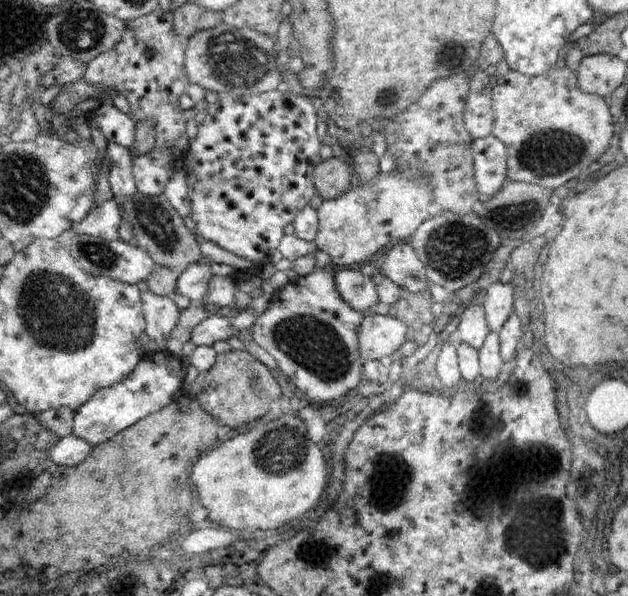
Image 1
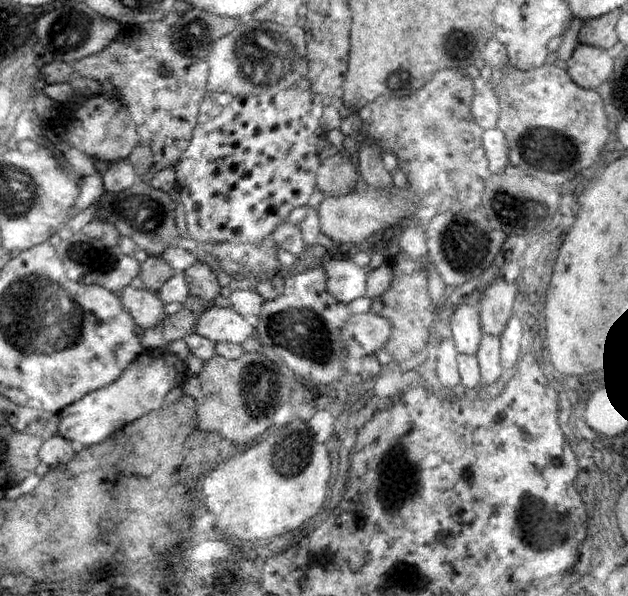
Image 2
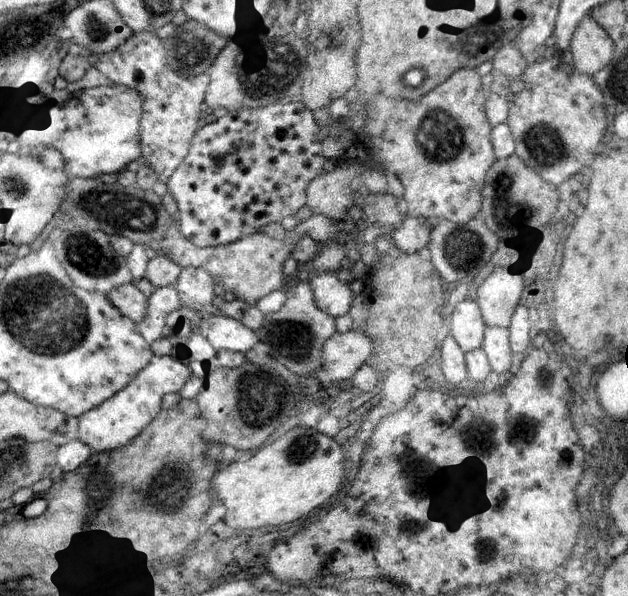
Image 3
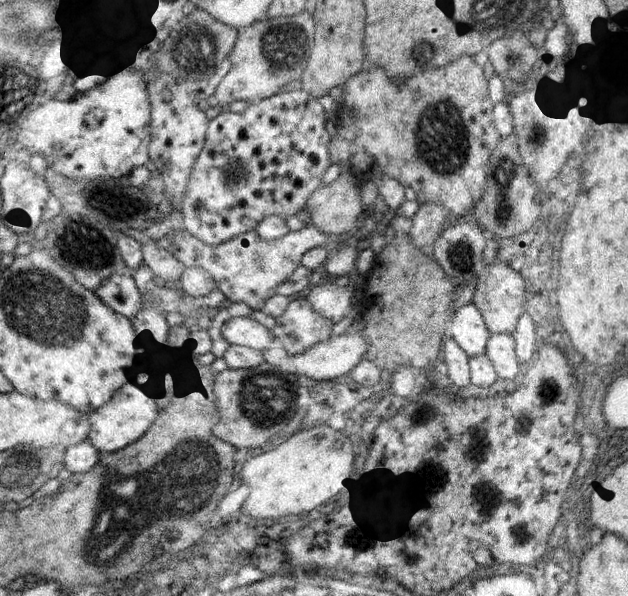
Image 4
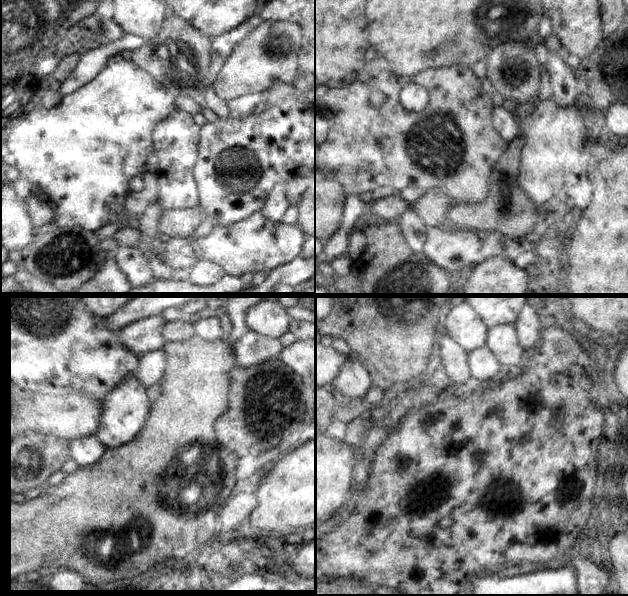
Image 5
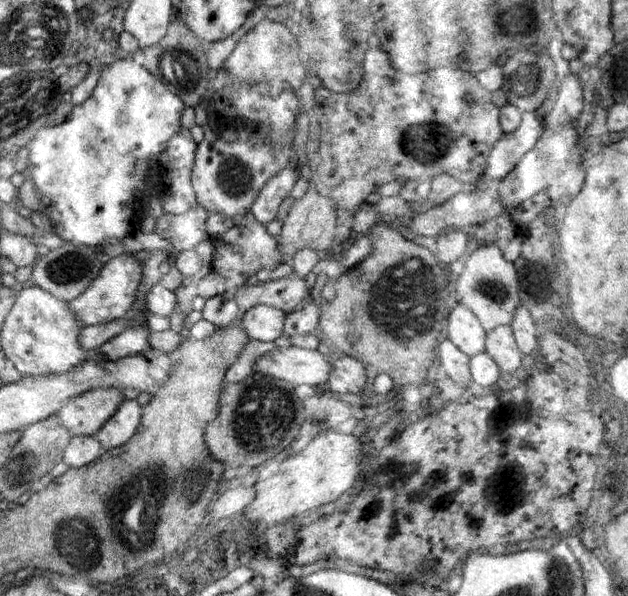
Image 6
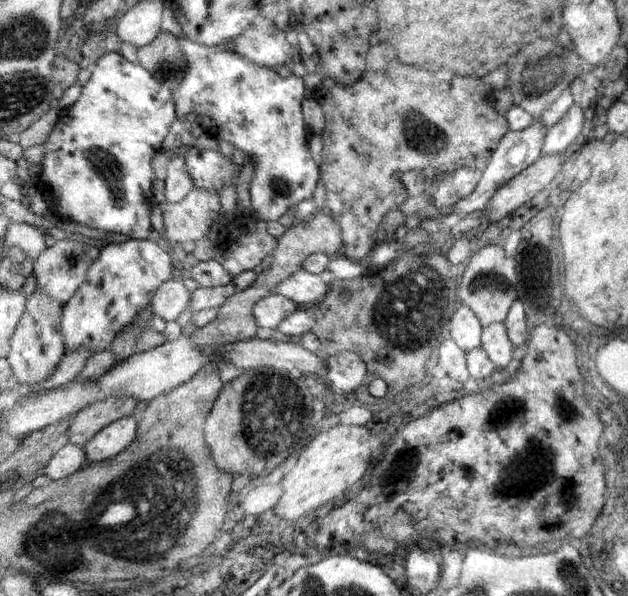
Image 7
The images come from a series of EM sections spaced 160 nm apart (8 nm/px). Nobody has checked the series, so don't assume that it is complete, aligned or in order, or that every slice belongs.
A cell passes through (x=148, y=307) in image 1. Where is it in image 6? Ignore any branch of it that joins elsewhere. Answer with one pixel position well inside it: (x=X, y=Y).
(x=114, y=292)

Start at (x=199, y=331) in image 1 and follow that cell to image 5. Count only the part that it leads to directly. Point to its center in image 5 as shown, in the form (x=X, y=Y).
(x=271, y=319)

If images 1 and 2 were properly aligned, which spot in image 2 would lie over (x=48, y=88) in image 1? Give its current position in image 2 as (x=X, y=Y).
(x=38, y=91)

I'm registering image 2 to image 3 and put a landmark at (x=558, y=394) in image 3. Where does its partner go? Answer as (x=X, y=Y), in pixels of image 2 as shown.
(x=552, y=407)

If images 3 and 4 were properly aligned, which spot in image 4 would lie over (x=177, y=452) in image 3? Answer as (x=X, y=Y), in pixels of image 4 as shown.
(x=184, y=448)

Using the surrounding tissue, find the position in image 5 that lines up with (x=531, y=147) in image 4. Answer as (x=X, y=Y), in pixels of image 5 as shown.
(x=535, y=161)

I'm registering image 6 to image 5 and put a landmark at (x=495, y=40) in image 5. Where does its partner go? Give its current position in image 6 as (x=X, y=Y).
(x=503, y=47)

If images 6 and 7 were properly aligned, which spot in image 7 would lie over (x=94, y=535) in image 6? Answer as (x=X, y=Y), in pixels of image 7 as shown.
(x=69, y=541)

